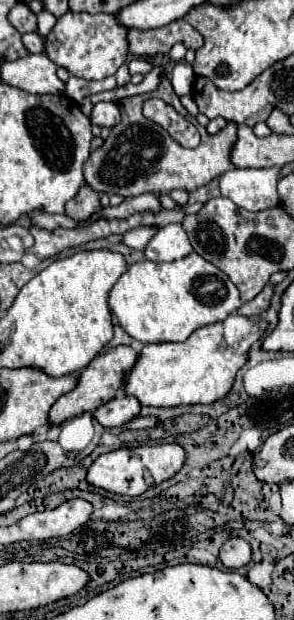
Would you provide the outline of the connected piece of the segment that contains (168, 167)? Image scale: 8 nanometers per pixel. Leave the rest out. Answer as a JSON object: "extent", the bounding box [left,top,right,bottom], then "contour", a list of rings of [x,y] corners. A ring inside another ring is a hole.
{"extent":[85,78,237,198],"contour":[[[167,78],[159,84],[155,92],[133,96],[133,98],[123,98],[117,104],[121,110],[121,122],[111,128],[109,138],[103,142],[101,148],[91,152],[85,164],[85,182],[95,192],[117,194],[123,198],[133,198],[133,196],[145,193],[170,193],[173,189],[191,192],[233,168],[233,164],[229,162],[229,150],[237,140],[237,124],[229,122],[215,136],[207,134],[207,130],[183,108],[183,104],[179,102],[179,96],[175,94]],[[153,96],[171,104],[179,114],[183,114],[189,122],[193,122],[199,128],[201,144],[197,148],[189,150],[189,148],[179,146],[159,124],[153,124],[143,116],[141,106],[147,98],[153,98]]]}

